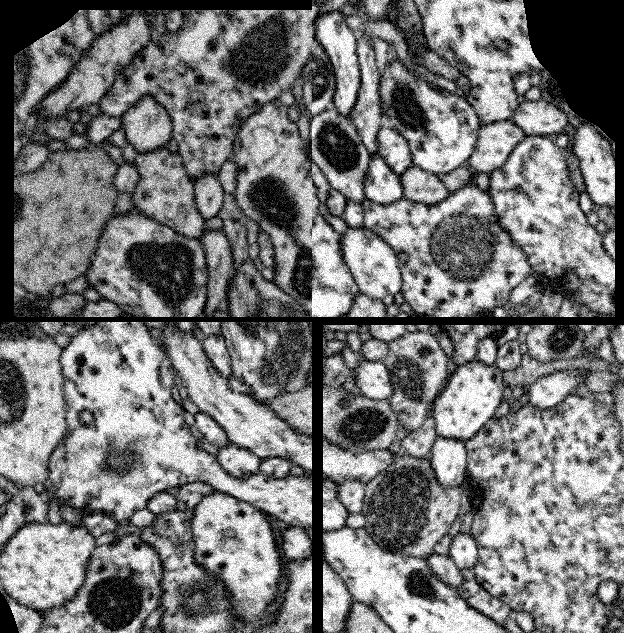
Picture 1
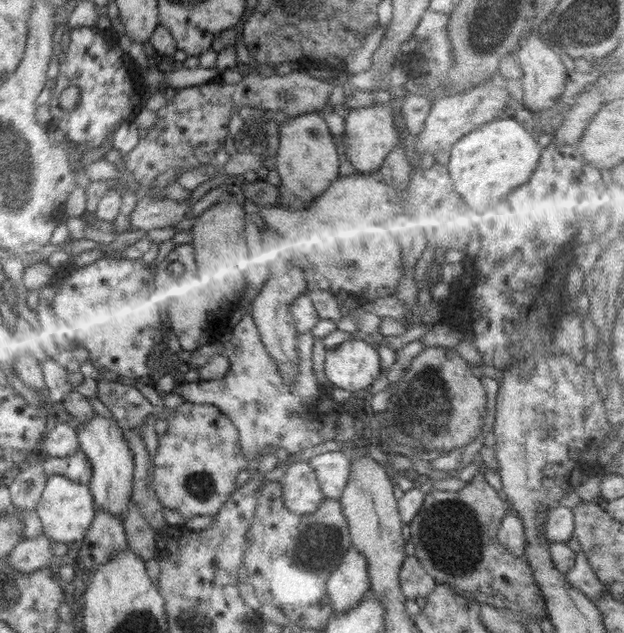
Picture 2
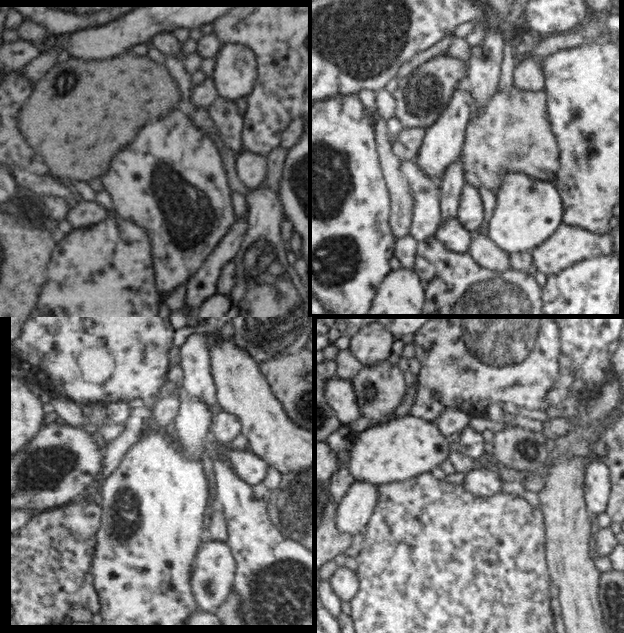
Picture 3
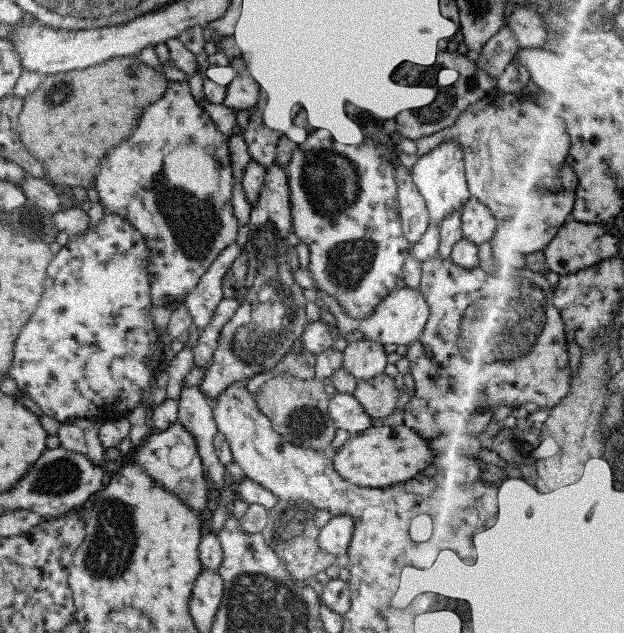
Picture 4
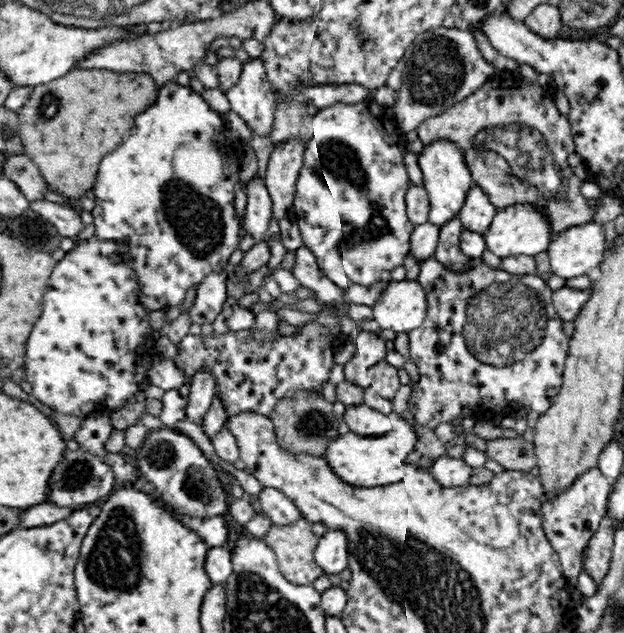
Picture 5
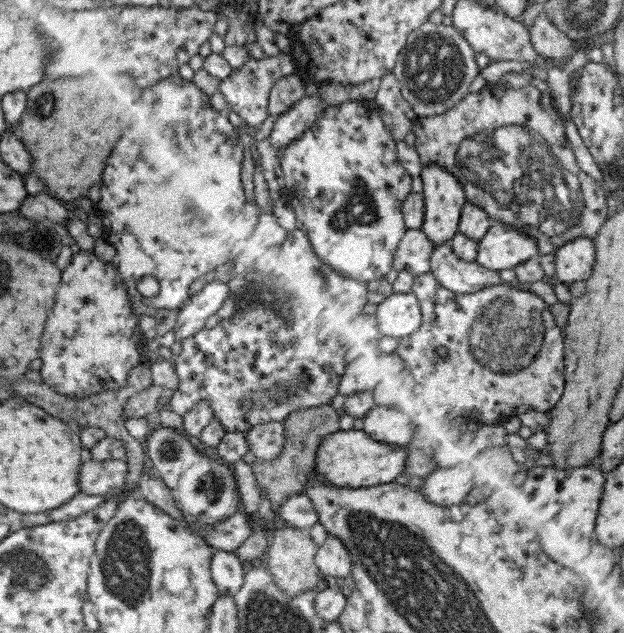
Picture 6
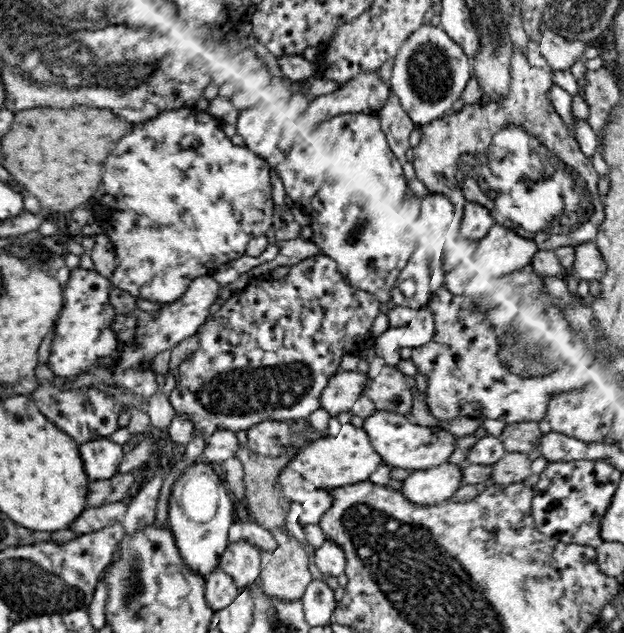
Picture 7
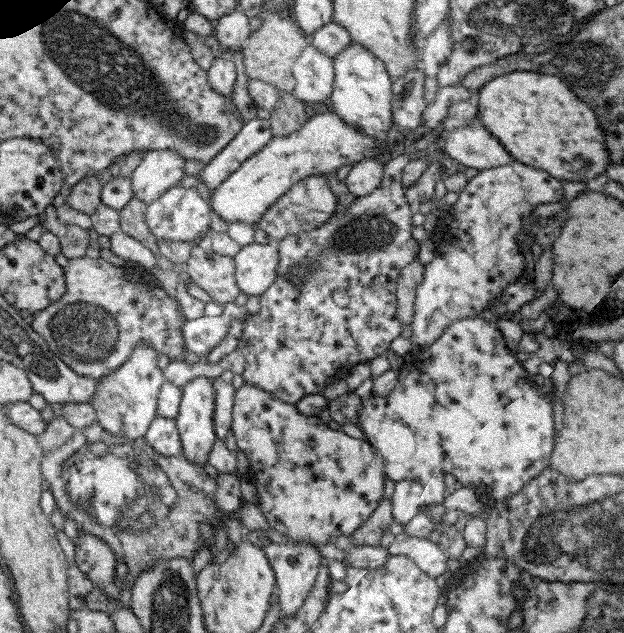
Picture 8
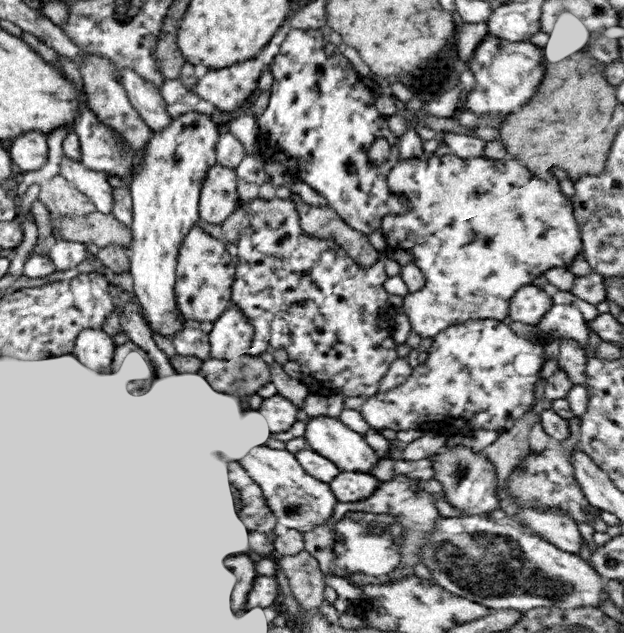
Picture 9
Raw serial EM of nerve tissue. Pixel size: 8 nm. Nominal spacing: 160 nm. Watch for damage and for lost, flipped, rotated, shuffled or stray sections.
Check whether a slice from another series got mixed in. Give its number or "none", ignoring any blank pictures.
2

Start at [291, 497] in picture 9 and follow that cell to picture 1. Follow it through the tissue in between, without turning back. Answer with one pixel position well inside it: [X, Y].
[440, 130]

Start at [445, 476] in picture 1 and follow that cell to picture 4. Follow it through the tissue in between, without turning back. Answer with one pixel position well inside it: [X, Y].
[335, 539]

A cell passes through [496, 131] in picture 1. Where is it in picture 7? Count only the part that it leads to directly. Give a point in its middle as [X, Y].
[589, 266]

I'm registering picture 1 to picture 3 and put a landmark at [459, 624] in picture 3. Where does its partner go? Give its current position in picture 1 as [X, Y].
[582, 542]

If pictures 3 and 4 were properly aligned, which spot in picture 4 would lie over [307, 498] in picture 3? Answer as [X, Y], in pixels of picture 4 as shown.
[294, 514]

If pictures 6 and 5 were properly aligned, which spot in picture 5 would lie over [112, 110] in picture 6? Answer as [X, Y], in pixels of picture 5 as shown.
[106, 115]

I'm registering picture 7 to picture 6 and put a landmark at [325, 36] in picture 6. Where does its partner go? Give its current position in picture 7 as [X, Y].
[327, 45]

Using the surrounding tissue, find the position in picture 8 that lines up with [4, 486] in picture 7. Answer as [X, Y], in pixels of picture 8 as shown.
[572, 106]

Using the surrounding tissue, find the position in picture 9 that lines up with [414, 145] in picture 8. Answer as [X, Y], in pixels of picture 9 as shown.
[207, 138]

